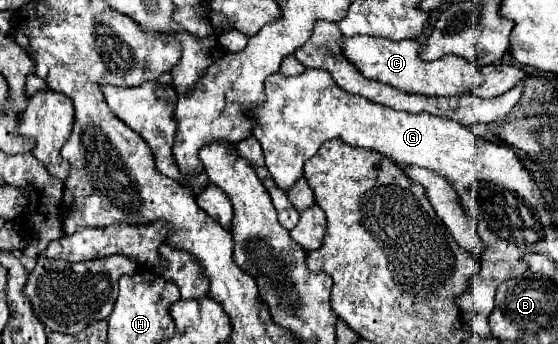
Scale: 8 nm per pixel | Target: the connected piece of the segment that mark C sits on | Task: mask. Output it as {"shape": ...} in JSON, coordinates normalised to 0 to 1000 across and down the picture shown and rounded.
{"shape":[[[629,105],[611,116],[611,145],[618,169],[636,186],[636,198],[665,233],[697,244],[726,273],[758,273],[758,279],[815,279],[848,267],[862,244],[862,209],[855,192],[837,186],[837,174],[819,163],[797,163],[776,180],[751,174],[751,122],[747,116],[715,116],[701,122],[683,105]]]}

